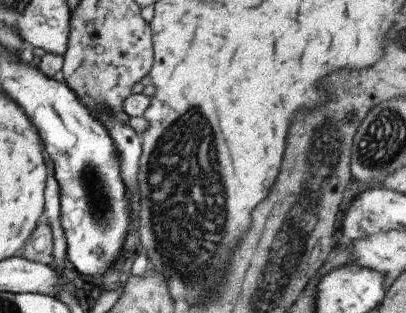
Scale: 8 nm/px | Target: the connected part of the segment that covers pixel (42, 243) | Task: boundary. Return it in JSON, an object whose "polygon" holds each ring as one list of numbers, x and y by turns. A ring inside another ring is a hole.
{"polygon":[[43,217,41,222,35,227,35,230,30,234,19,256,25,257,31,262,49,265,54,261,53,253,52,228,49,222,47,222,47,218]]}

